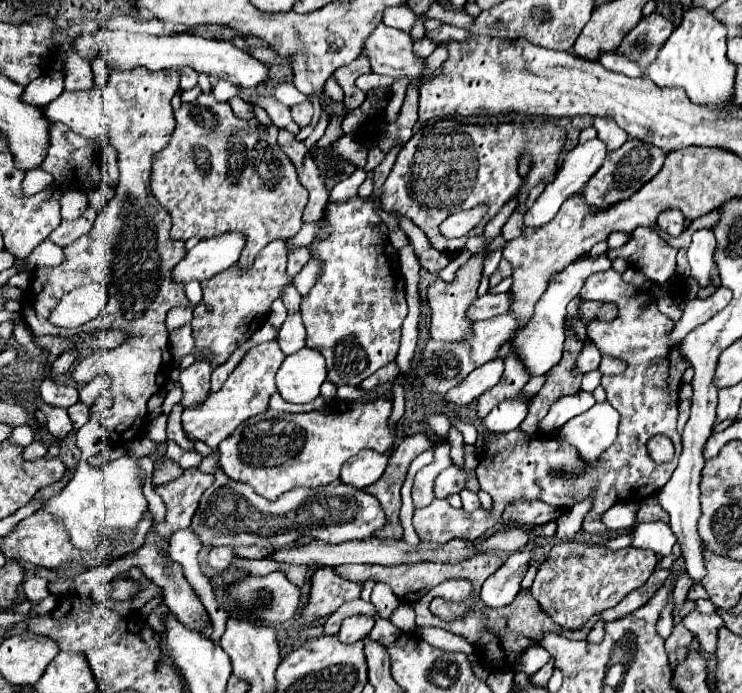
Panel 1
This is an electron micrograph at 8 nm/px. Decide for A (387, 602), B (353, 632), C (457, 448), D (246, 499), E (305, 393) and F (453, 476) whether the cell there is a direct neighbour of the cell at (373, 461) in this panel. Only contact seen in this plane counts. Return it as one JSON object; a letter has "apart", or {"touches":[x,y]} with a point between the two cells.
{"A":"apart","B":"apart","C":"apart","D":{"touches":[350,485]},"E":"apart","F":"apart"}

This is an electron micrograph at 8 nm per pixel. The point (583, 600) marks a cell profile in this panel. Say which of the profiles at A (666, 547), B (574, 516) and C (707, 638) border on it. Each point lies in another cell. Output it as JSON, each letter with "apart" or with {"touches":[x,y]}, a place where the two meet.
{"A":{"touches":[643,548]},"B":{"touches":[564,540]},"C":"apart"}

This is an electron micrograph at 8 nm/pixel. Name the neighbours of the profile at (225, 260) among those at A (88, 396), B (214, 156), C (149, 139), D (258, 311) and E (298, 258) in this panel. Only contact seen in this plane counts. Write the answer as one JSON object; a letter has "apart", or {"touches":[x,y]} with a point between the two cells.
{"A":"apart","B":{"touches":[230,232]},"C":{"touches":[173,269]},"D":{"touches":[218,272]},"E":"apart"}

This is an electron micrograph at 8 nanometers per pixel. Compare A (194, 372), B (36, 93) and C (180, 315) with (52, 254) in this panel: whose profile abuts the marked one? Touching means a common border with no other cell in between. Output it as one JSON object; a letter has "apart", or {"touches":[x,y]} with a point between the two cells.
{"A":"apart","B":"apart","C":"apart"}

